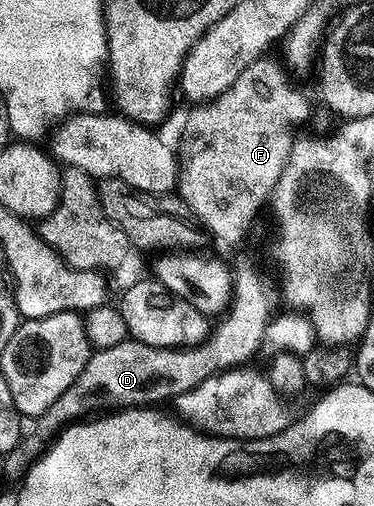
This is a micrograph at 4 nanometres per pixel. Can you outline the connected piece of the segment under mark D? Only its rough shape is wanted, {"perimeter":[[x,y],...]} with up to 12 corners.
{"perimeter":[[236,259],[203,343],[93,350],[39,416],[56,433],[100,409],[160,405],[265,346],[272,281]]}

